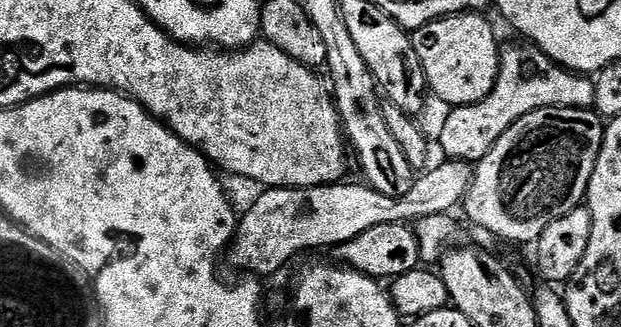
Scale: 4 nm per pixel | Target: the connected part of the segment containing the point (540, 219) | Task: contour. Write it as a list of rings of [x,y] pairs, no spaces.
[[[542,107],[525,117],[521,117],[521,121],[517,121],[510,127],[493,145],[493,149],[489,149],[487,156],[479,160],[471,177],[471,188],[468,189],[467,197],[461,204],[462,210],[467,210],[468,217],[477,226],[484,227],[489,234],[496,235],[499,239],[508,239],[511,243],[534,244],[541,237],[541,233],[545,233],[545,229],[550,223],[557,221],[557,217],[565,217],[565,213],[569,213],[574,207],[580,206],[586,200],[587,186],[593,177],[593,169],[597,165],[597,157],[601,153],[604,130],[604,120],[596,115],[594,110],[586,107],[581,109],[573,109],[572,107]]]

